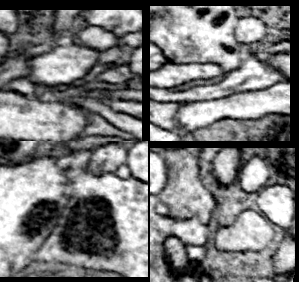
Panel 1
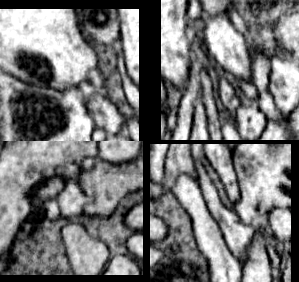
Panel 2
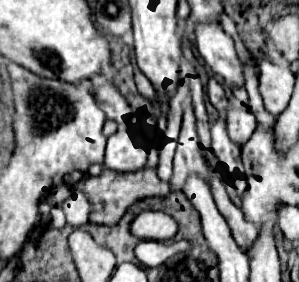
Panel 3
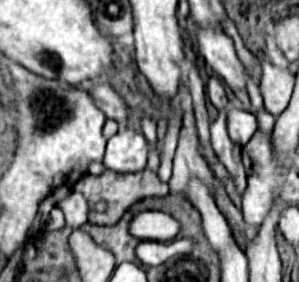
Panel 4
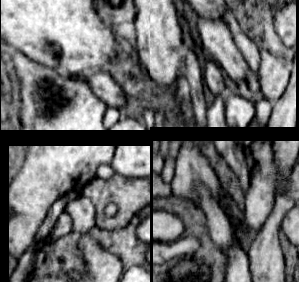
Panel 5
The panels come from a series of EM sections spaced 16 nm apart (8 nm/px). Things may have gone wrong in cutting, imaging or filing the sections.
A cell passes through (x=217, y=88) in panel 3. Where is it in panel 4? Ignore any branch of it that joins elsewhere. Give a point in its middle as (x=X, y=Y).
(x=217, y=94)

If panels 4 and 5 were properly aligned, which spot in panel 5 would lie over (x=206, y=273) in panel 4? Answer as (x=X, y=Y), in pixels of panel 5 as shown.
(x=209, y=273)

